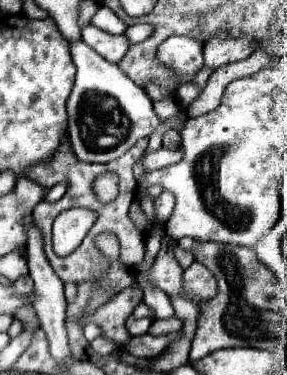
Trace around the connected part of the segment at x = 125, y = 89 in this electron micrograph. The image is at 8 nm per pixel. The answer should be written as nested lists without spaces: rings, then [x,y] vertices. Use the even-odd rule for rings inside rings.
[[[82,39],[70,41],[68,45],[70,45],[72,61],[76,65],[76,83],[68,99],[68,133],[70,133],[72,151],[76,159],[84,163],[110,163],[118,159],[122,153],[126,153],[139,139],[147,138],[160,125],[160,119],[154,113],[152,101],[148,99],[146,91],[138,87],[134,81],[130,81],[130,77],[126,77],[126,73],[122,73],[118,65],[100,57]]]

